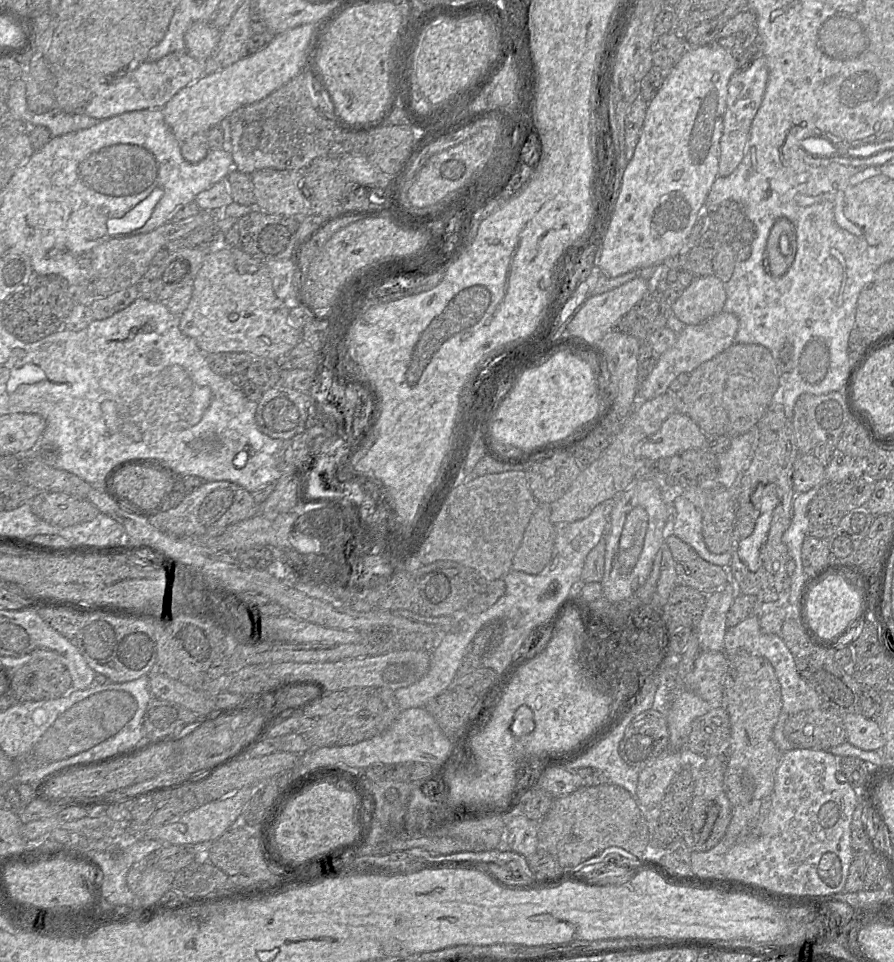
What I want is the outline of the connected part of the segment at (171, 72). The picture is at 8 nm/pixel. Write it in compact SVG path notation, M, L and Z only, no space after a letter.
M186 51L172 52L155 62L142 62L136 69L96 94L86 105L83 113L95 119L104 120L126 112L161 109L180 89L203 75L202 61L194 59Z

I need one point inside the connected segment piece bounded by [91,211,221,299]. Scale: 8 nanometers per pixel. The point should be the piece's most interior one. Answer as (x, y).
(118, 263)

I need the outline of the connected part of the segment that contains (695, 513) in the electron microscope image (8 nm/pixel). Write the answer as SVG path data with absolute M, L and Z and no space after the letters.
M683 493L675 499L673 505L675 508L673 534L689 544L706 561L728 568L731 562L730 551L715 554L708 549L704 541L701 510Z

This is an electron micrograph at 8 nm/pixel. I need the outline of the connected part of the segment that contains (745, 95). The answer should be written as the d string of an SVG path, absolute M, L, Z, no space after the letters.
M764 56L755 59L749 67L736 71L728 83L723 132L719 144L719 175L728 176L741 162L752 121L762 103L769 71Z

